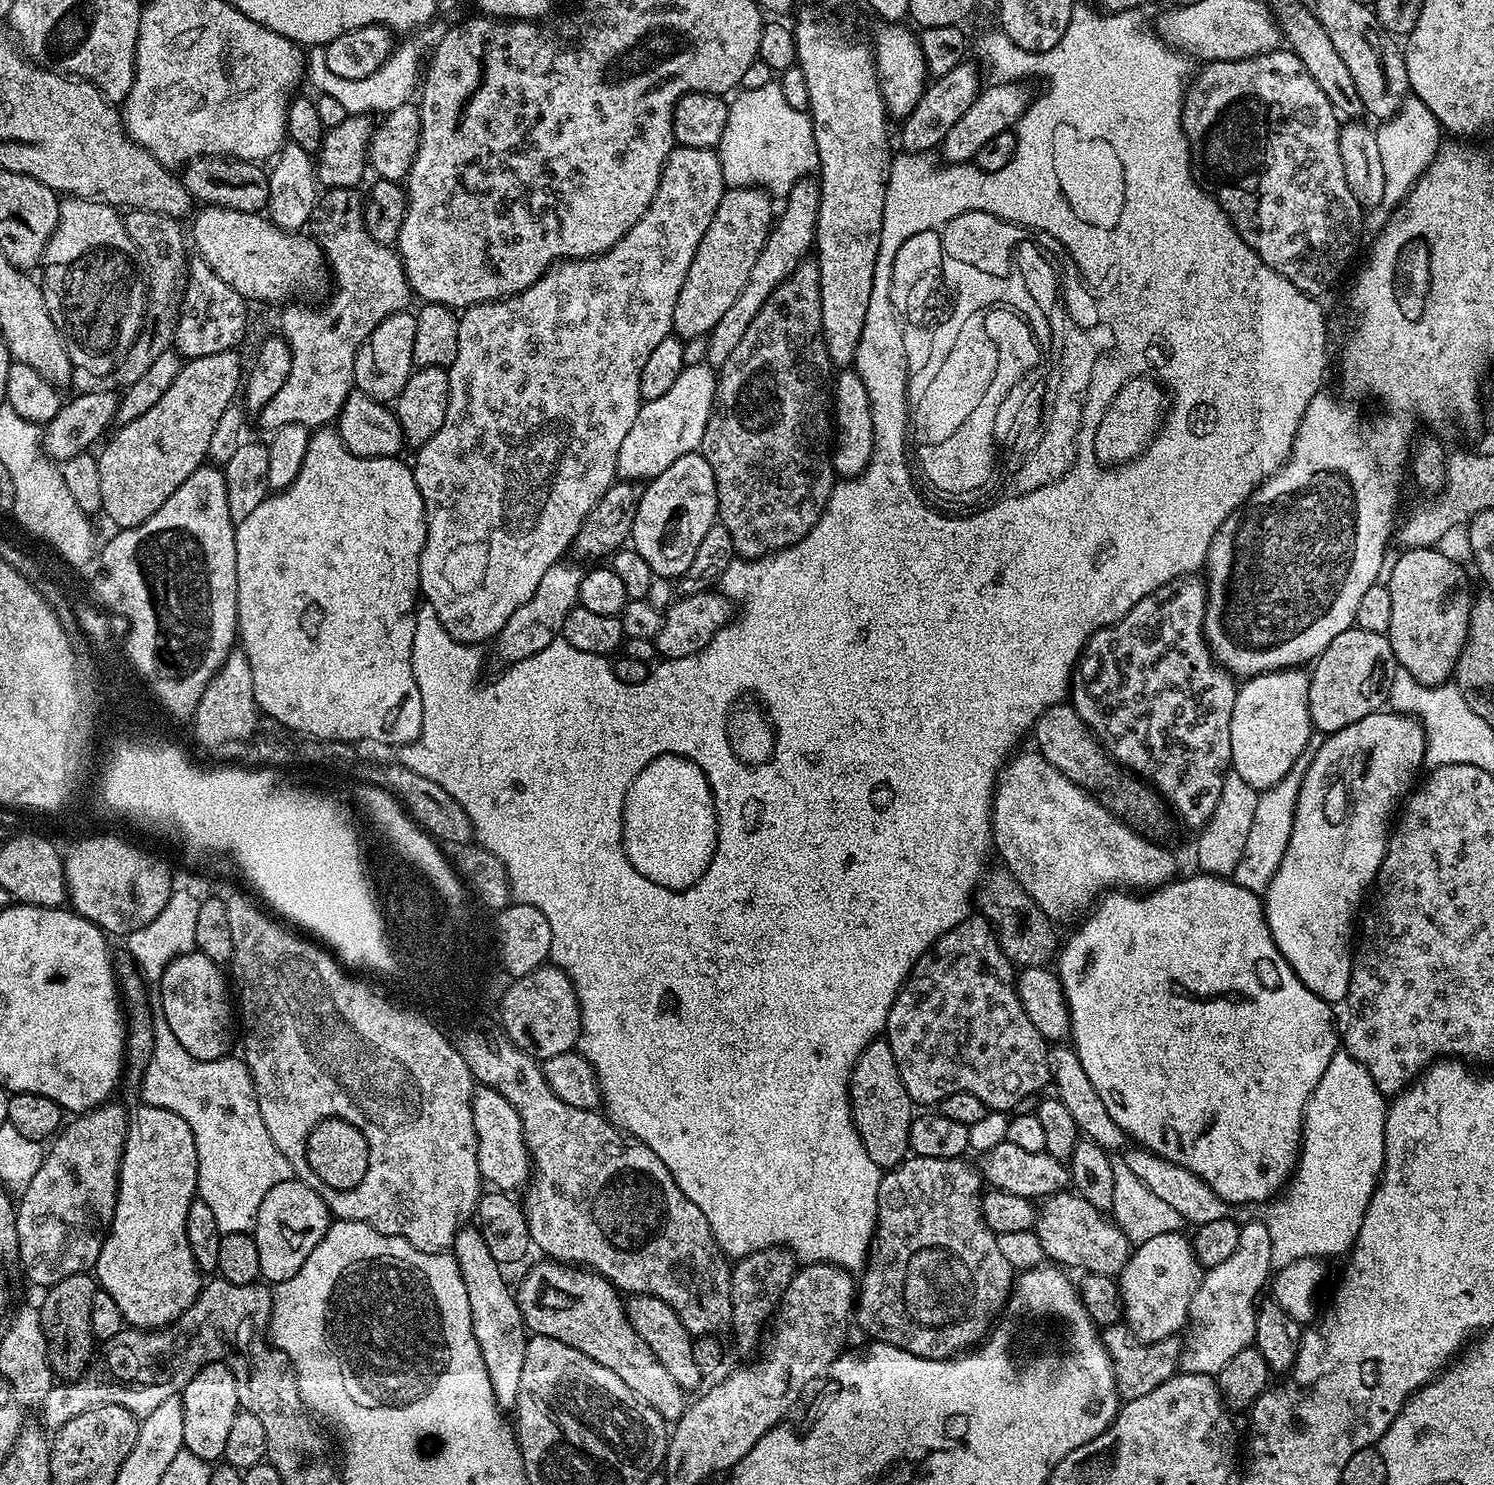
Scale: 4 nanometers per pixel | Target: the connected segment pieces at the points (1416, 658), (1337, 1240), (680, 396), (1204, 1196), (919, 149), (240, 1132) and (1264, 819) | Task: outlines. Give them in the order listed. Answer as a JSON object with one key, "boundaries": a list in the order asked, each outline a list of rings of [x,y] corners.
{"boundaries":[[[[1435,547],[1410,548],[1401,551],[1401,556],[1398,557],[1393,564],[1391,561],[1390,571],[1387,573],[1387,576],[1389,576],[1386,576],[1386,583],[1388,585],[1388,589],[1390,590],[1390,607],[1392,607],[1394,611],[1390,613],[1390,630],[1386,635],[1388,641],[1390,642],[1390,646],[1394,650],[1394,654],[1396,655],[1396,663],[1401,669],[1403,669],[1403,671],[1414,674],[1414,678],[1418,678],[1418,682],[1422,682],[1423,684],[1438,685],[1449,683],[1450,677],[1453,673],[1455,673],[1456,663],[1459,662],[1462,650],[1468,644],[1468,614],[1472,611],[1474,591],[1472,592],[1471,586],[1468,585],[1468,576],[1464,573],[1463,566],[1460,564],[1455,564],[1450,557],[1443,556],[1442,553],[1436,551],[1437,549]]],[[[1337,1050],[1334,1058],[1330,1058],[1330,1066],[1326,1066],[1326,1074],[1322,1074],[1322,1082],[1318,1082],[1304,1109],[1302,1147],[1294,1179],[1283,1193],[1284,1200],[1276,1198],[1267,1205],[1268,1216],[1265,1215],[1262,1220],[1270,1232],[1273,1269],[1286,1268],[1311,1256],[1343,1257],[1356,1243],[1372,1195],[1384,1174],[1385,1115],[1386,1097],[1374,1084],[1374,1078],[1370,1078],[1366,1066],[1362,1066],[1346,1050]]],[[[707,363],[690,364],[685,367],[678,382],[674,382],[674,386],[670,386],[670,390],[666,390],[666,394],[662,394],[662,398],[643,401],[638,410],[638,418],[634,418],[634,426],[630,430],[630,434],[626,434],[622,447],[618,449],[617,477],[622,480],[647,482],[658,474],[662,474],[662,470],[666,470],[666,466],[678,462],[678,458],[697,451],[712,413],[712,404],[716,401],[717,381],[717,373]]],[[[1127,1149],[1123,1155],[1132,1173],[1138,1176],[1155,1196],[1173,1207],[1184,1219],[1185,1223],[1192,1224],[1193,1227],[1197,1228],[1223,1219],[1235,1219],[1240,1224],[1257,1219],[1258,1214],[1256,1212],[1258,1210],[1255,1205],[1227,1204],[1224,1199],[1214,1193],[1214,1190],[1210,1189],[1208,1183],[1192,1171],[1188,1171],[1176,1163],[1170,1163],[1169,1160],[1164,1160],[1144,1149],[1133,1149]]],[[[965,62],[954,66],[954,70],[950,70],[950,74],[942,74],[935,77],[925,87],[922,98],[918,102],[918,106],[914,106],[914,110],[909,116],[903,117],[900,128],[900,144],[905,153],[908,154],[928,154],[939,149],[946,138],[946,134],[953,129],[954,124],[966,110],[973,105],[977,95],[981,92],[982,82],[980,76],[976,73],[977,65],[971,62]]],[[[161,1016],[153,1019],[152,1028],[153,1054],[145,1068],[142,1081],[143,1103],[170,1110],[178,1114],[178,1118],[184,1119],[186,1126],[190,1126],[198,1158],[198,1198],[210,1206],[220,1231],[251,1233],[256,1226],[258,1206],[262,1206],[262,1198],[266,1198],[270,1186],[278,1186],[278,1182],[293,1179],[290,1162],[282,1158],[278,1146],[274,1146],[270,1133],[266,1131],[266,1122],[262,1122],[262,1110],[258,1110],[252,1075],[248,1073],[243,1059],[236,1057],[235,1060],[235,1055],[232,1054],[223,1056],[221,1060],[199,1060],[186,1054],[186,1050],[182,1050],[182,1042],[174,1038],[170,1026],[165,1025]]],[[[1293,770],[1286,773],[1282,782],[1259,793],[1258,808],[1254,810],[1253,825],[1246,840],[1246,848],[1231,874],[1231,879],[1235,880],[1238,886],[1257,894],[1267,892],[1290,842],[1290,830],[1294,826],[1294,810],[1298,802],[1301,779],[1301,773]]]]}

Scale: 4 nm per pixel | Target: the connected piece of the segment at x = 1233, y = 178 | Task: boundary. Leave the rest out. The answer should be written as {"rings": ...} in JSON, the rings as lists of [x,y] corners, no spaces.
{"rings":[[[1277,50],[1275,52],[1263,52],[1260,56],[1250,57],[1247,60],[1234,60],[1234,61],[1214,61],[1212,63],[1205,63],[1204,69],[1197,74],[1196,80],[1191,81],[1191,84],[1187,87],[1184,96],[1184,110],[1183,110],[1183,126],[1184,133],[1188,138],[1188,149],[1192,155],[1192,175],[1196,181],[1199,182],[1201,189],[1207,195],[1213,196],[1216,199],[1217,207],[1219,211],[1226,213],[1230,218],[1232,225],[1238,230],[1238,234],[1246,242],[1246,246],[1250,246],[1258,254],[1258,258],[1262,258],[1262,262],[1266,262],[1266,266],[1270,266],[1270,270],[1274,270],[1278,274],[1282,274],[1282,278],[1286,278],[1290,282],[1294,282],[1294,286],[1298,286],[1298,290],[1302,290],[1305,294],[1313,298],[1323,297],[1323,292],[1328,292],[1336,283],[1340,280],[1340,275],[1347,270],[1347,264],[1351,262],[1352,255],[1356,252],[1356,243],[1360,240],[1360,215],[1362,215],[1362,209],[1360,203],[1354,198],[1354,194],[1350,194],[1350,186],[1346,186],[1346,173],[1342,170],[1342,154],[1338,154],[1338,138],[1340,137],[1340,130],[1342,127],[1341,121],[1338,119],[1338,113],[1335,108],[1332,107],[1330,99],[1326,98],[1326,94],[1322,92],[1317,82],[1314,82],[1314,78],[1307,73],[1306,66],[1299,60],[1299,58],[1291,50]]]}

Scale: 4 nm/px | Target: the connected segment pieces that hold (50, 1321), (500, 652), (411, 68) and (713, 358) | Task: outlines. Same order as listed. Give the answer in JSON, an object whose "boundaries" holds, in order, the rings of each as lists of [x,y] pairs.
{"boundaries":[[[[79,1272],[78,1274],[70,1274],[70,1278],[62,1278],[62,1282],[51,1285],[45,1291],[48,1293],[45,1294],[44,1301],[39,1301],[42,1330],[46,1334],[46,1342],[48,1343],[48,1361],[52,1367],[52,1375],[57,1381],[77,1380],[79,1376],[84,1375],[94,1359],[94,1348],[92,1352],[94,1337],[90,1330],[90,1298],[97,1290],[97,1281],[89,1273]]],[[[568,563],[550,566],[550,570],[546,570],[542,577],[542,582],[538,582],[538,590],[534,590],[534,594],[526,598],[526,602],[522,602],[522,606],[518,606],[514,614],[510,614],[506,626],[502,626],[502,630],[495,636],[496,656],[504,660],[505,665],[517,664],[538,654],[538,650],[550,646],[550,642],[563,633],[566,614],[570,614],[570,610],[577,607],[578,586],[585,574],[583,567]]],[[[412,38],[405,40],[408,41],[404,45],[401,43],[392,49],[384,65],[378,66],[374,74],[366,74],[366,78],[338,78],[338,74],[332,73],[330,66],[326,66],[323,47],[313,47],[306,56],[306,80],[317,88],[315,91],[319,95],[334,98],[342,106],[346,106],[346,110],[353,116],[367,116],[377,114],[376,112],[386,114],[413,99],[422,76],[420,55],[423,54],[424,48],[420,44],[415,44]]],[[[812,178],[796,181],[796,185],[788,191],[783,204],[784,213],[781,216],[779,213],[775,217],[764,248],[758,254],[758,262],[754,262],[746,286],[742,286],[742,294],[738,294],[738,299],[727,308],[726,314],[722,314],[722,318],[718,318],[718,326],[714,326],[707,335],[707,363],[713,369],[719,370],[728,361],[734,346],[738,346],[738,342],[742,342],[742,334],[746,334],[746,330],[750,330],[750,322],[754,322],[758,310],[762,310],[762,306],[768,301],[773,290],[783,280],[787,280],[789,274],[813,251],[816,239],[816,219],[820,205],[819,183]]]]}

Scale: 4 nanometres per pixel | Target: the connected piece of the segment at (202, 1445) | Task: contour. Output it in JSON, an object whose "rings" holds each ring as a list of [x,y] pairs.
{"rings":[[[222,1363],[208,1364],[184,1388],[180,1396],[182,1402],[182,1438],[184,1448],[209,1462],[216,1462],[226,1450],[226,1438],[234,1423],[236,1413],[241,1411],[238,1386],[234,1374]]]}

